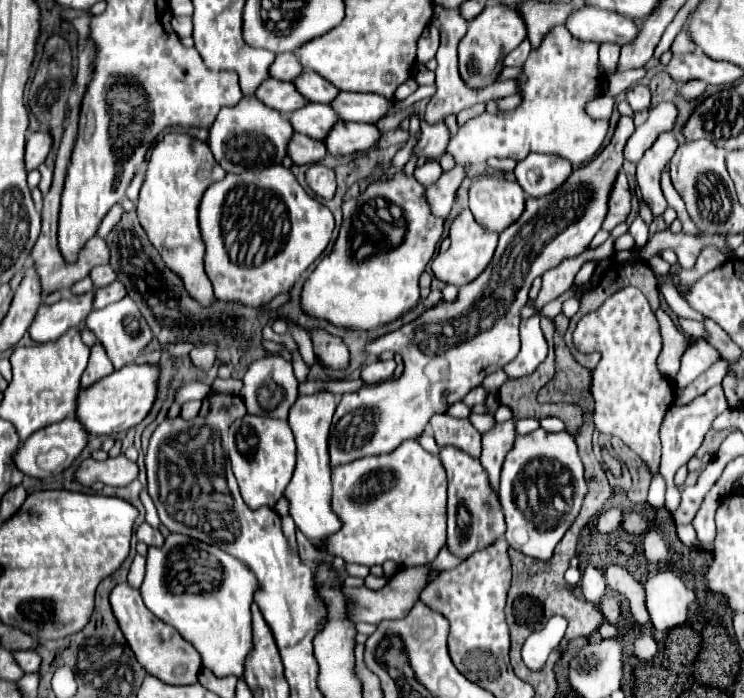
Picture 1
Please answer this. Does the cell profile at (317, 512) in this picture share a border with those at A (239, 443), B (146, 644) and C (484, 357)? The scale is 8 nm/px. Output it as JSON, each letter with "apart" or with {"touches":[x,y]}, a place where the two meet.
{"A":{"touches":[295,455]},"B":"apart","C":{"touches":[330,432]}}

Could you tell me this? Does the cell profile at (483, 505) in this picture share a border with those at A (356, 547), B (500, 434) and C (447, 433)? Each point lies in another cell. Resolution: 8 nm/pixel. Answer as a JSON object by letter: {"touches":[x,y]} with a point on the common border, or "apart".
{"A":{"touches":[446,497]},"B":{"touches":[487,477]},"C":{"touches":[460,449]}}

